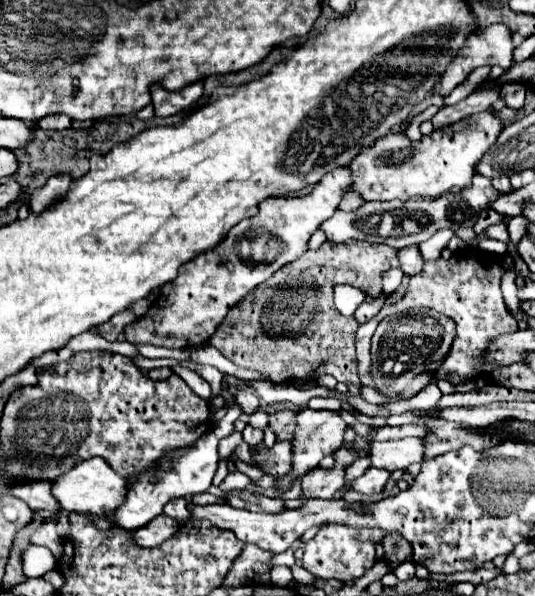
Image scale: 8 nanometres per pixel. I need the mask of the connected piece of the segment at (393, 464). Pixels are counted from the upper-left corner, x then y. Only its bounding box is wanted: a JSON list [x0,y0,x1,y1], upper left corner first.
[365,437,421,471]

